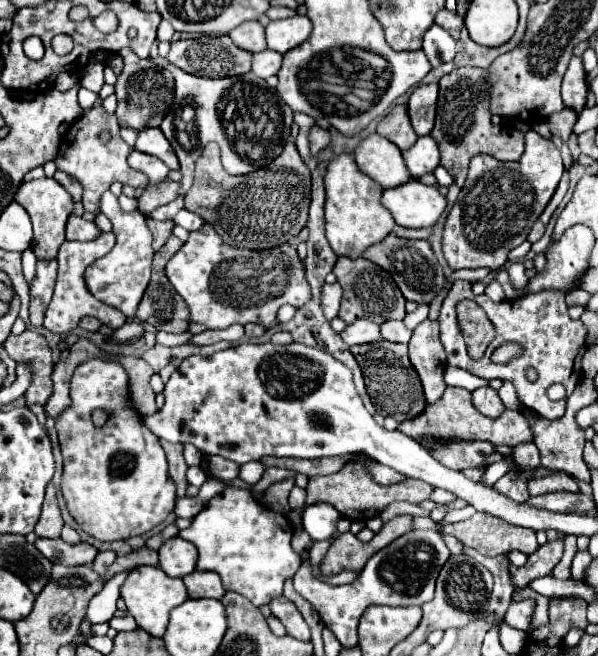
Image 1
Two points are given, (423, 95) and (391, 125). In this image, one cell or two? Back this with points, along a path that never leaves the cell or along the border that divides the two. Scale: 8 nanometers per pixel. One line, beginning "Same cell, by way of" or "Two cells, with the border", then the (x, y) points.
Two cells, with the border (407, 105), (408, 116), (410, 117), (412, 128), (419, 137)

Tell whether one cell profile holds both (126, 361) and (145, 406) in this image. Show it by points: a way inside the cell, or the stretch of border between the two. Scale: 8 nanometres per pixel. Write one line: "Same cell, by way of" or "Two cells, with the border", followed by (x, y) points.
Same cell, by way of (140, 382)

